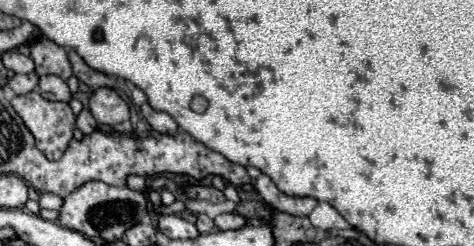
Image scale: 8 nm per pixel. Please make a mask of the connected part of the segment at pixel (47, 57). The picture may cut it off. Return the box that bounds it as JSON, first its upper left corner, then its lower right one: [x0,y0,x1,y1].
[30,39,72,79]

